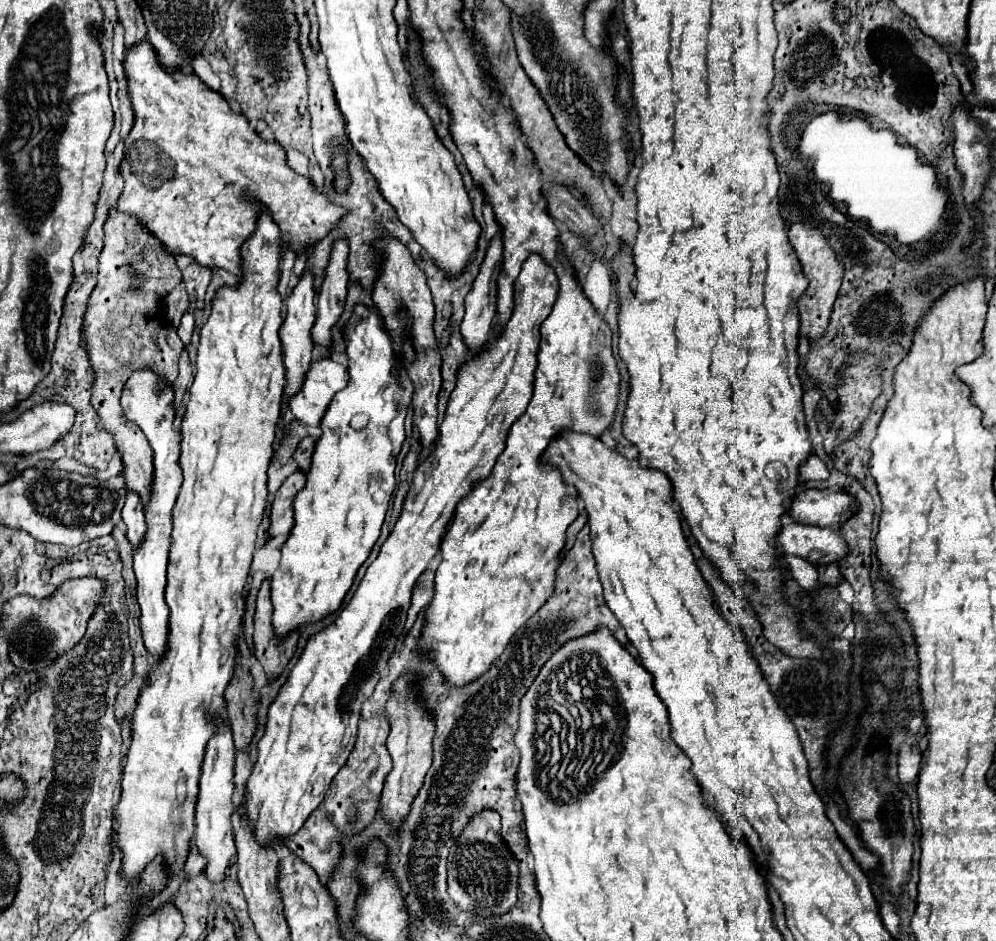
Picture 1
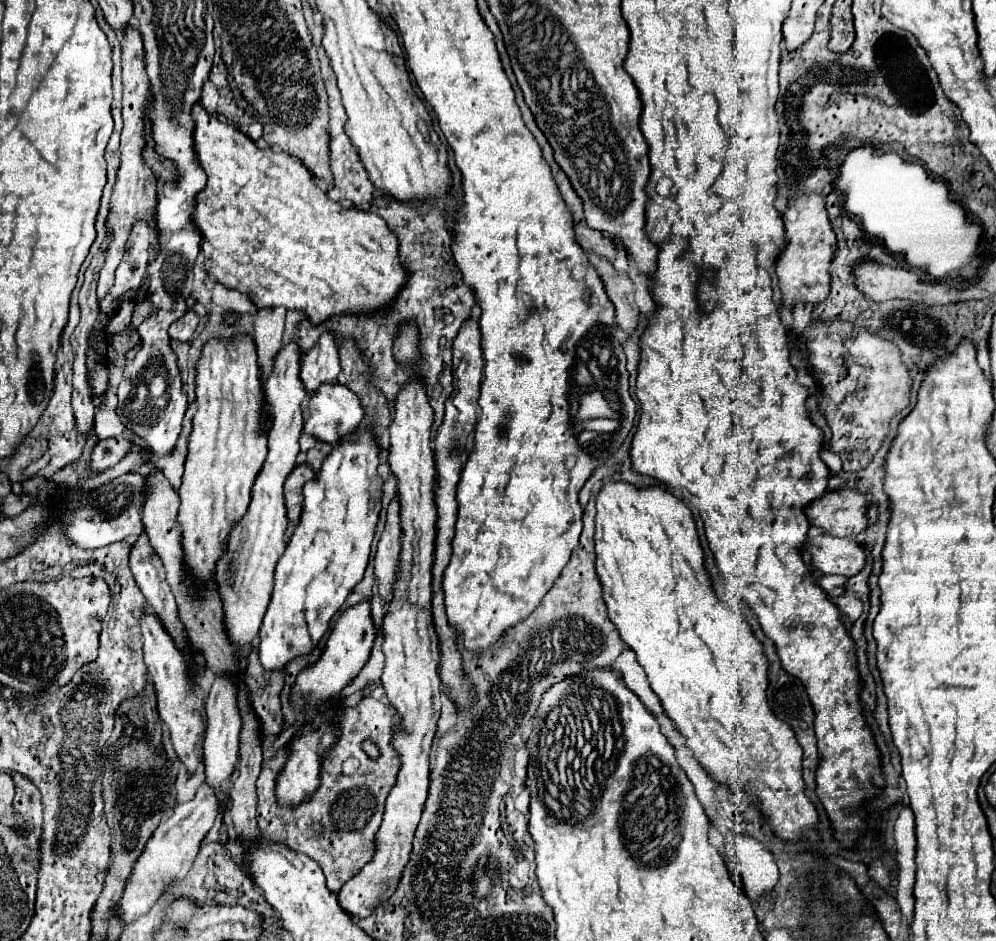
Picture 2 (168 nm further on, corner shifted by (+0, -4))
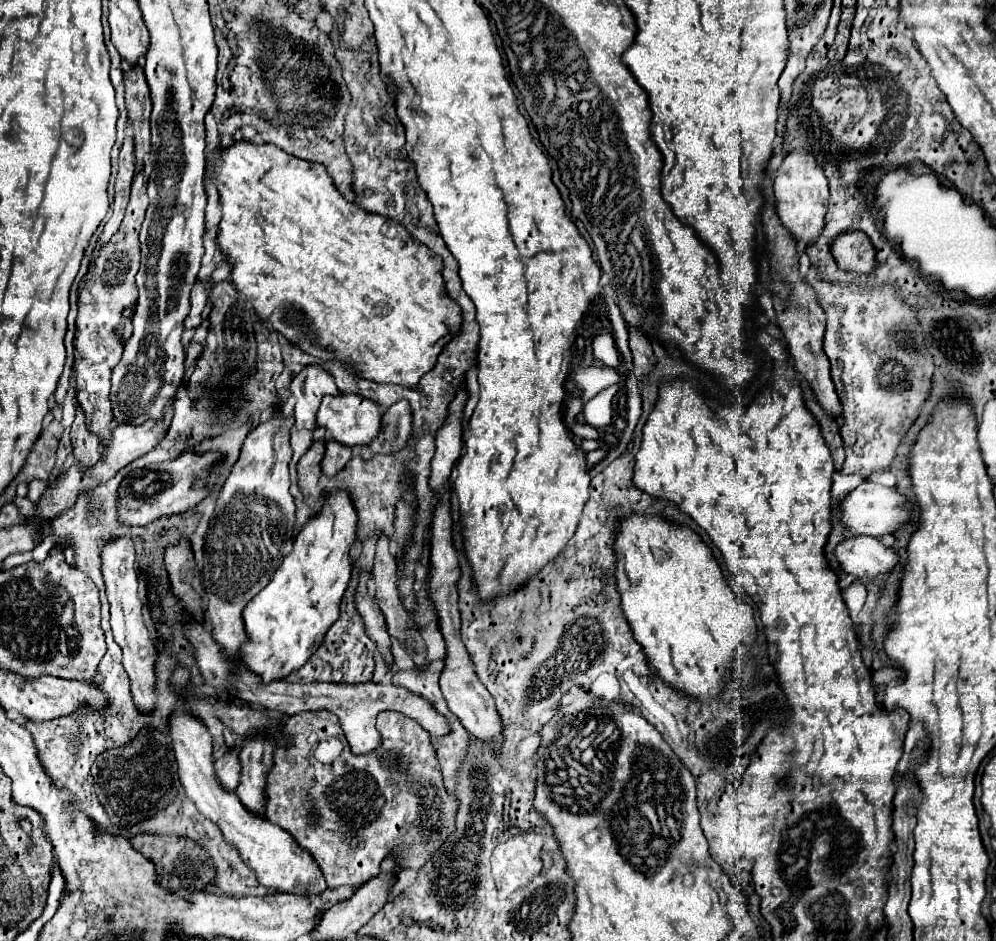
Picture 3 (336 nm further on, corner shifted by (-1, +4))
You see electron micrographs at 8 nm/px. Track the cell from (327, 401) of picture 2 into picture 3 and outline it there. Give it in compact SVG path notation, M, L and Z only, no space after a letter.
M336 395L336 397L324 397L322 405L318 409L318 425L322 425L324 429L328 429L332 433L332 437L346 445L346 447L354 447L354 445L368 445L370 441L374 441L382 429L382 415L380 415L380 407L378 403L360 397L360 395Z

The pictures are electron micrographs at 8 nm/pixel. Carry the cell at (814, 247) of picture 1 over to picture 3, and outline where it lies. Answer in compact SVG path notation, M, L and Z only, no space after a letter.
M792 149L784 155L782 165L778 167L778 175L774 179L774 195L776 195L776 211L782 225L796 237L800 247L816 241L824 227L824 215L828 209L828 179L816 157L808 149Z

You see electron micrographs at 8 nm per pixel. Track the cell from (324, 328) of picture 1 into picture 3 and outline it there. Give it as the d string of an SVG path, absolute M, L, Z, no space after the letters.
M304 367L290 383L290 391L296 397L294 427L314 431L316 411L324 395L338 395L334 379L322 367Z

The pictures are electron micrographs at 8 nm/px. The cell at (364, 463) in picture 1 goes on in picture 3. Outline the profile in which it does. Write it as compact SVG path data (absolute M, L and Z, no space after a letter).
M338 491L326 497L322 509L298 533L292 553L276 569L272 581L242 611L248 641L240 647L240 663L246 665L254 675L258 675L264 685L276 679L284 679L292 671L300 669L300 665L304 665L308 657L312 657L312 653L320 647L320 641L324 641L324 633L336 623L340 599L352 577L352 561L348 551L350 545L356 541L356 521L356 511L348 493Z

